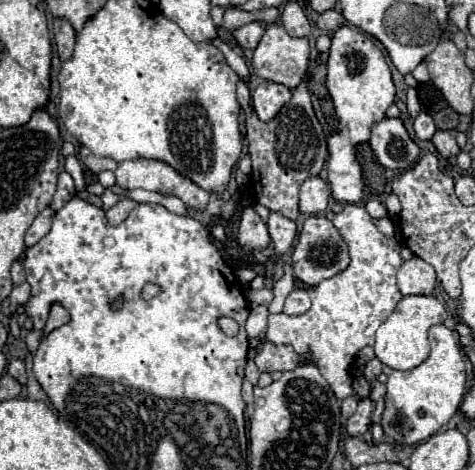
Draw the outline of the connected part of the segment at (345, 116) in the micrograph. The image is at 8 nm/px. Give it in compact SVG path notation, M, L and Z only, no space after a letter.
M354 25L338 27L332 37L326 87L338 117L338 129L328 137L326 163L332 197L340 203L360 203L364 197L364 179L362 167L356 159L356 145L368 141L372 125L386 117L388 107L396 99L396 87L382 51Z

